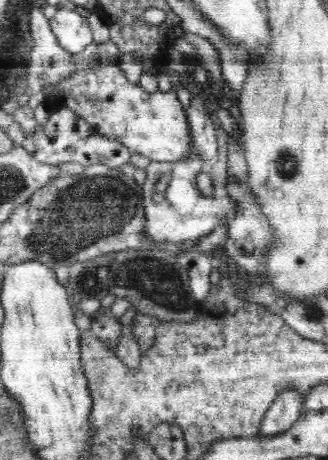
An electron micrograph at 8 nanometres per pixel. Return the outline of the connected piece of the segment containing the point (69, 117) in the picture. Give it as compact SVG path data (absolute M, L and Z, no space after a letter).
M60 105L50 111L48 122L38 125L34 134L26 136L22 147L39 163L63 166L68 163L79 163L84 167L100 163L118 170L124 164L130 163L130 157L133 154L120 141L100 134L95 127L89 125L86 118L80 116L68 105Z

